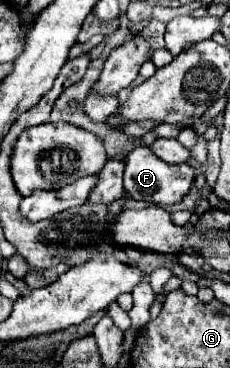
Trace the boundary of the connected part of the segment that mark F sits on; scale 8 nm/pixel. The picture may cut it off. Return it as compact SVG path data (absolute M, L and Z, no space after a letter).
M141 144L125 156L125 192L133 200L145 200L151 204L175 204L181 202L193 184L193 168L189 164L167 164Z

